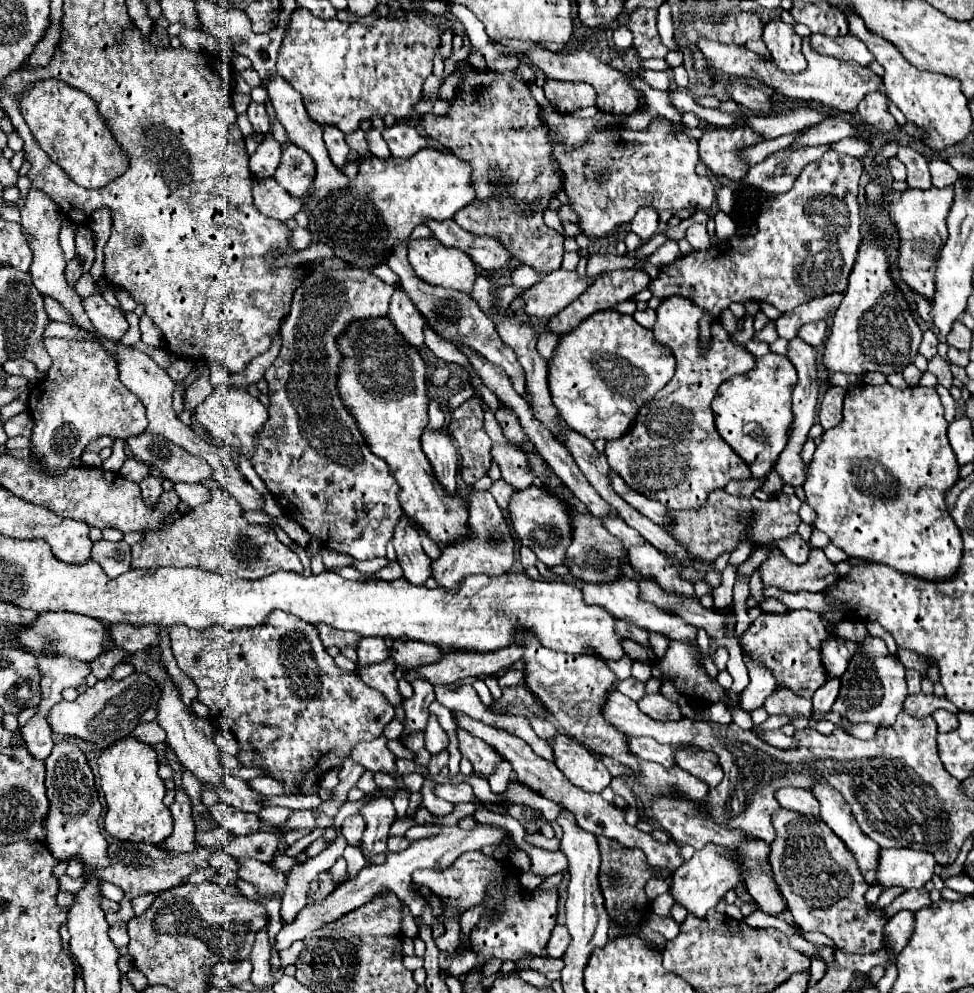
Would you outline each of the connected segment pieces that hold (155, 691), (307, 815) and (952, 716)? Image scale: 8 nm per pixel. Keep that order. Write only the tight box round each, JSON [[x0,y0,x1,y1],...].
[[48,673,160,751],[286,811,314,829],[932,709,958,733]]

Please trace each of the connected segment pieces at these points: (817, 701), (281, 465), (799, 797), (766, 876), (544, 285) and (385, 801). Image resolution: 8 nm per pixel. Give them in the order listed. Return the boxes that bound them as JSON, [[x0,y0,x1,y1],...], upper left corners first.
[[812,679,840,711],[252,268,402,559],[776,787,820,815],[742,839,786,915],[522,271,594,319],[360,795,396,853]]

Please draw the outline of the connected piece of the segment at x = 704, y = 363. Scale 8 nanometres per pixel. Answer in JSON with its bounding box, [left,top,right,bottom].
[606,297,754,509]

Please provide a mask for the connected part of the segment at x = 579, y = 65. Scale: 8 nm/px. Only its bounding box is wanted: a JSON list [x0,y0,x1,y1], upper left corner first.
[526,45,644,115]

